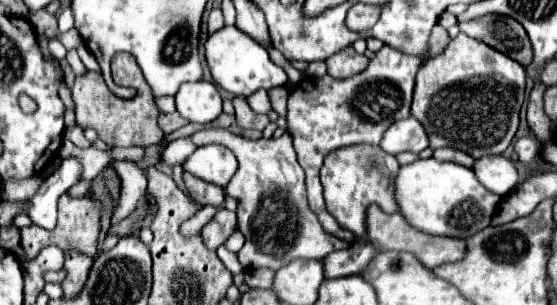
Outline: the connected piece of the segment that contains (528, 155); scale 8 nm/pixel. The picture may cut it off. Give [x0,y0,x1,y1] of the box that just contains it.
[514,136,540,164]

